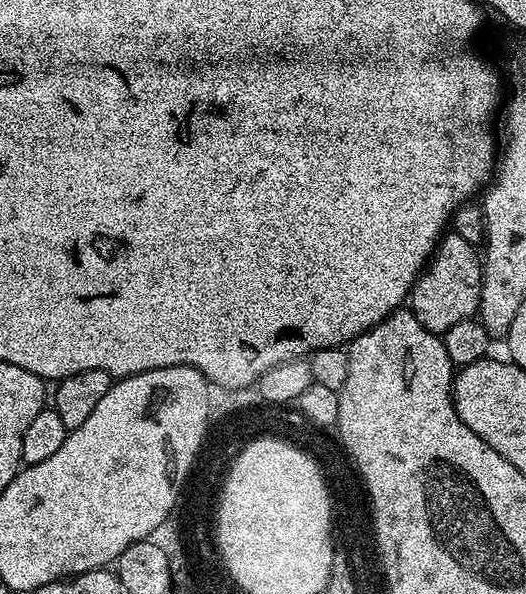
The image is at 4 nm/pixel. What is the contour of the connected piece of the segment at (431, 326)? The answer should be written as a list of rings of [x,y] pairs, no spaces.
[[[450,230],[443,235],[432,263],[419,275],[408,297],[409,311],[424,330],[441,334],[477,313],[482,293],[482,262],[479,249],[464,242],[458,232]]]

